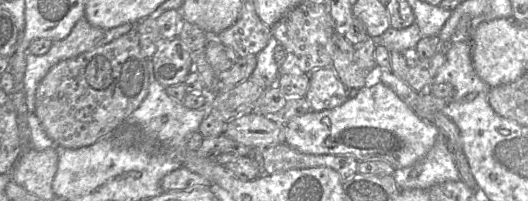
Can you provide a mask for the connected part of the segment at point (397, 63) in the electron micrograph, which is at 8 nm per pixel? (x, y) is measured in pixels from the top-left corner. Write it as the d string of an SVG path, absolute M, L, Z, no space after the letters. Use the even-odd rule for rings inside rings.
M441 41L441 50L437 52L432 58L422 60L417 66L411 67L406 61L402 52L397 50L390 50L391 56L391 71L402 81L408 84L417 92L426 91L433 84L433 79L446 62L446 54L443 51L443 43Z

